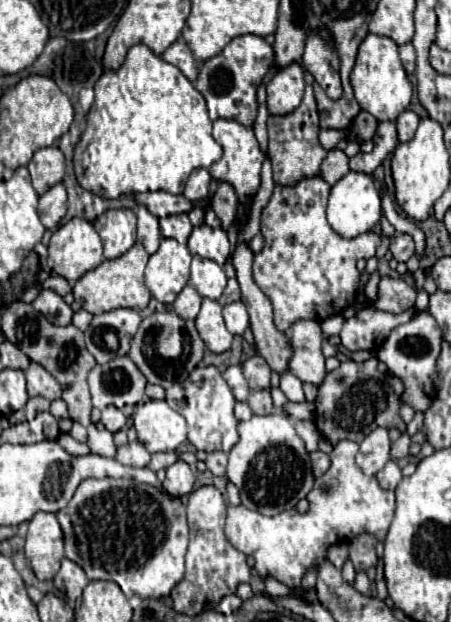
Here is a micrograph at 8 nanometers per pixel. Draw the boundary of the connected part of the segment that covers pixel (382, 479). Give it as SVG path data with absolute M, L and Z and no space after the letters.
M389 460L389 462L385 464L385 468L377 474L377 480L379 480L381 488L385 488L385 490L395 490L395 486L399 484L401 478L403 478L403 476L401 476L401 468L399 468L397 462L393 462L393 460Z

